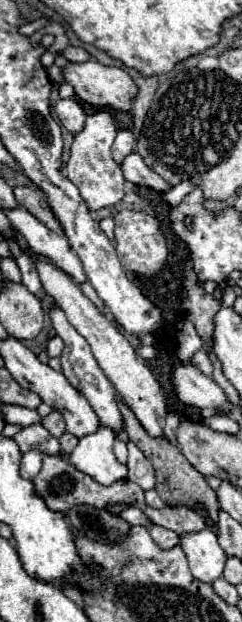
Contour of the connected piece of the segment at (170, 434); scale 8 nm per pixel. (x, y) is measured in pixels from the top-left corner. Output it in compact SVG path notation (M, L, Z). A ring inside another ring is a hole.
M168 412L168 416L166 416L166 428L164 428L164 432L166 432L166 438L172 442L172 444L176 444L176 428L178 428L178 422L180 422L180 416L176 414L176 412Z

